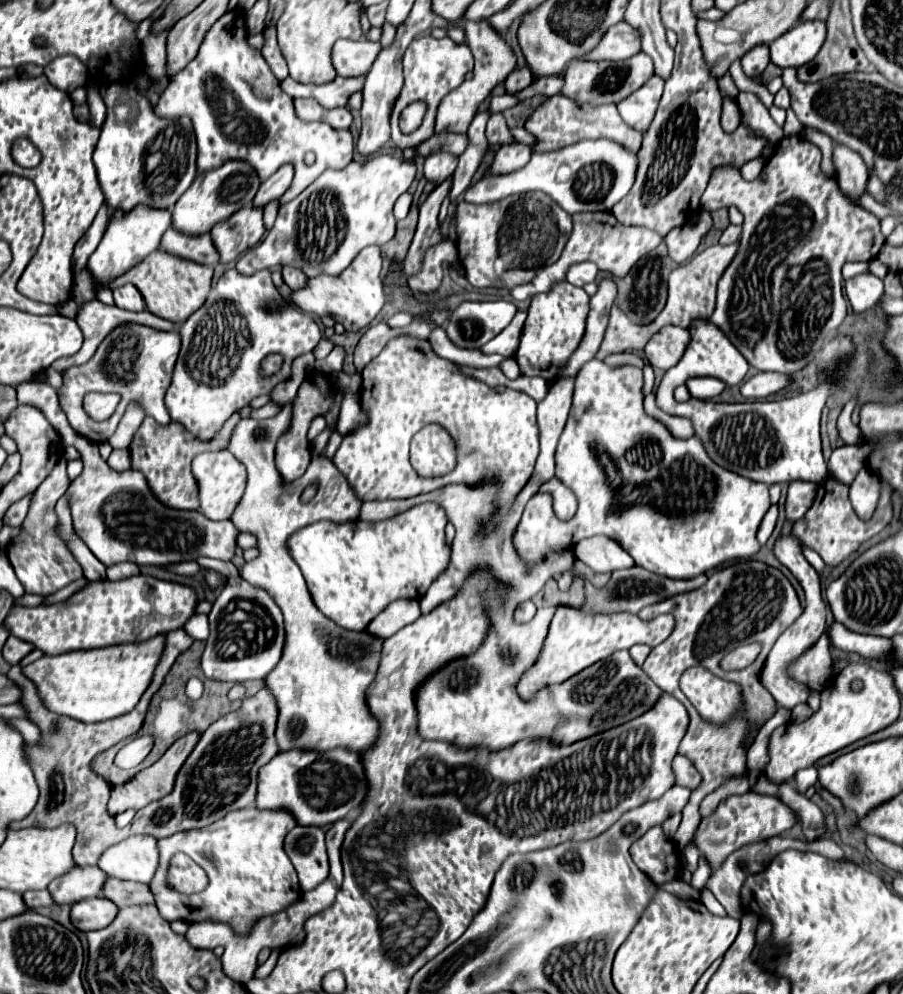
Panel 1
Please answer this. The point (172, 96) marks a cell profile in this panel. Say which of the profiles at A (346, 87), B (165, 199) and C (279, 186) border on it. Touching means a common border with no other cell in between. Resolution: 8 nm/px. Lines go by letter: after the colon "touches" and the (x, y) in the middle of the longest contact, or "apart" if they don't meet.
A: touches (283, 91)
B: touches (192, 129)
C: touches (292, 178)

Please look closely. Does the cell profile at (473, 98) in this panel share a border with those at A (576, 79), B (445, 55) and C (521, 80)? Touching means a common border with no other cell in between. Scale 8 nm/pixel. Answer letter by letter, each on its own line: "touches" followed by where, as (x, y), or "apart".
A: apart
B: touches (438, 104)
C: touches (509, 74)

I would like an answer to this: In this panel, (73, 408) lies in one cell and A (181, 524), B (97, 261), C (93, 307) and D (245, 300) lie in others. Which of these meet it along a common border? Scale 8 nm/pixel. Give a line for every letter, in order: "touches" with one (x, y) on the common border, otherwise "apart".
A: touches (71, 425)
B: apart
C: touches (108, 336)
D: touches (172, 374)

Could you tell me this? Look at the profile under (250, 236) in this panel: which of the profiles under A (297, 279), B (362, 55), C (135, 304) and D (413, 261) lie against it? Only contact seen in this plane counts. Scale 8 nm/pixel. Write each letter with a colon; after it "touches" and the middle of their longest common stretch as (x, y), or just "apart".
A: apart
B: apart
C: apart
D: apart

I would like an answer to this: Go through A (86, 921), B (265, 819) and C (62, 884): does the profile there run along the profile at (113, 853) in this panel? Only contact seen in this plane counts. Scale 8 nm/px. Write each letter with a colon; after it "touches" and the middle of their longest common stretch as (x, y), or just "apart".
A: apart
B: touches (158, 861)
C: touches (103, 870)

